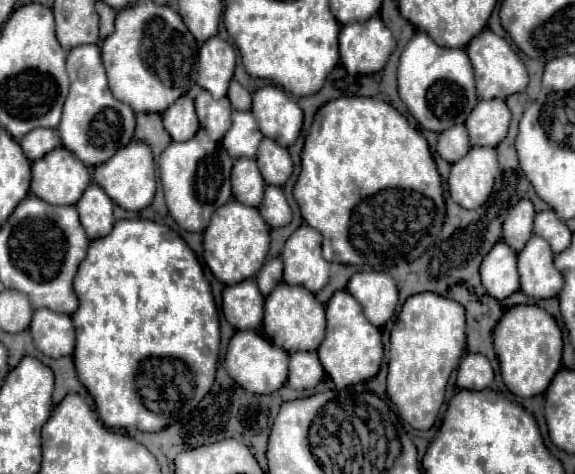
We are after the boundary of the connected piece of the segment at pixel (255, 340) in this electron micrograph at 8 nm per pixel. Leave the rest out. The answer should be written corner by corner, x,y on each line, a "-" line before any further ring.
236,331
230,339
228,351
226,351
226,371
250,393
268,395
278,391
288,377
288,353
270,341
266,341
256,331

